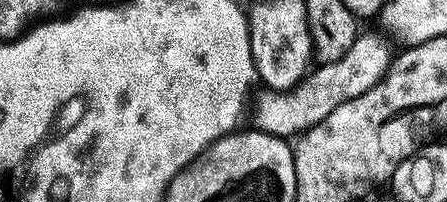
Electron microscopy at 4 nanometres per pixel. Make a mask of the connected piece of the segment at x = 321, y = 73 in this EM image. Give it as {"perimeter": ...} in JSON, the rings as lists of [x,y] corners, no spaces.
{"perimeter":[[[366,33],[356,37],[353,47],[349,47],[349,51],[341,55],[341,59],[312,68],[291,89],[264,88],[263,93],[255,97],[255,110],[251,113],[255,120],[254,128],[260,133],[271,133],[275,137],[294,138],[304,129],[321,123],[321,119],[325,119],[325,115],[329,115],[329,111],[333,111],[341,103],[376,85],[391,66],[393,52],[391,53],[390,47],[381,38],[373,33]]]}

